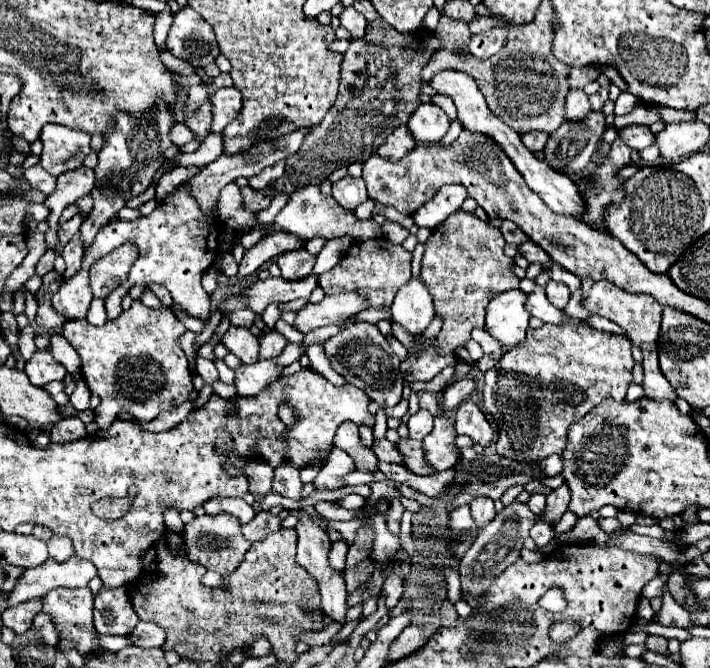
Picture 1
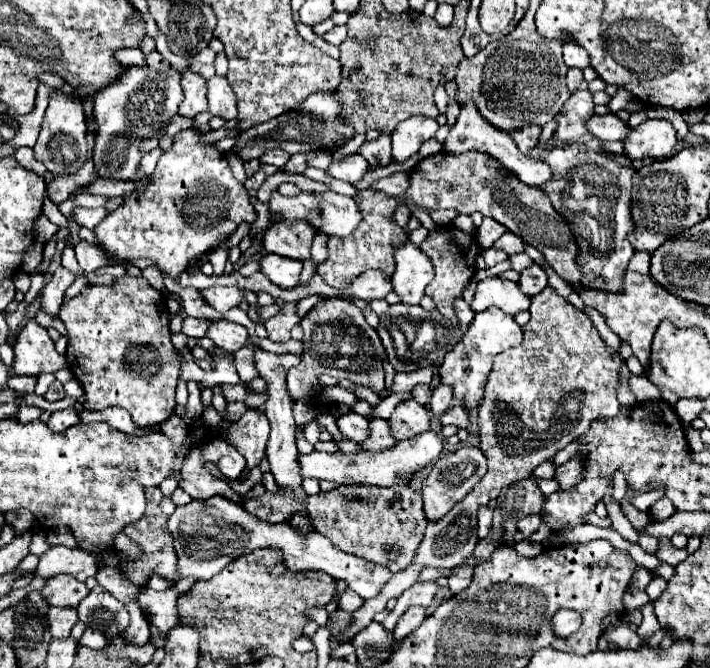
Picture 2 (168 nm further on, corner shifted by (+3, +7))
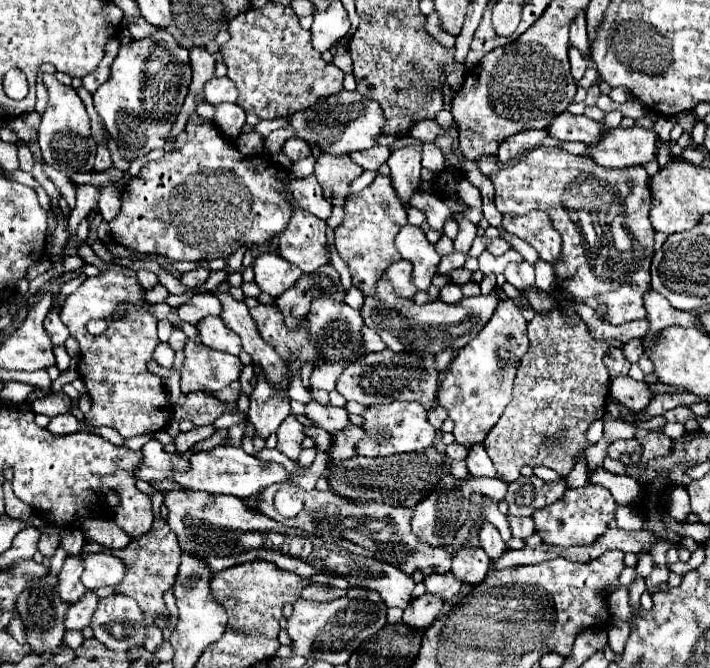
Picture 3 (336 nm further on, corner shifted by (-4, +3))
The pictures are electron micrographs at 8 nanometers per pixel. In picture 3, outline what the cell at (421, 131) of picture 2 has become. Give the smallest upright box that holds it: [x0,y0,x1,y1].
[387,143,423,199]

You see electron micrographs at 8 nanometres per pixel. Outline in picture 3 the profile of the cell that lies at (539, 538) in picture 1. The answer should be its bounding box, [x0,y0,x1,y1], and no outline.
[509,517,535,539]

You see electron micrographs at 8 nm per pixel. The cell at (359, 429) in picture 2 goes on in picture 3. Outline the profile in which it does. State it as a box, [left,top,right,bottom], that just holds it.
[305,401,351,433]

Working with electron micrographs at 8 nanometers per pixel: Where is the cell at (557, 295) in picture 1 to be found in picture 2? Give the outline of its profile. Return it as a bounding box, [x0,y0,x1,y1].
[518,263,548,295]

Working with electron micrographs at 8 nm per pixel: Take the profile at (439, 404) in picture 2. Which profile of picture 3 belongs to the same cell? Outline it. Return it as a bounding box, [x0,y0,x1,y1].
[429,405,447,429]

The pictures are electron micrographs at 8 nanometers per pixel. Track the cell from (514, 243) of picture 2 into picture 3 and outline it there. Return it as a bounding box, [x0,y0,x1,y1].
[487,237,511,255]

